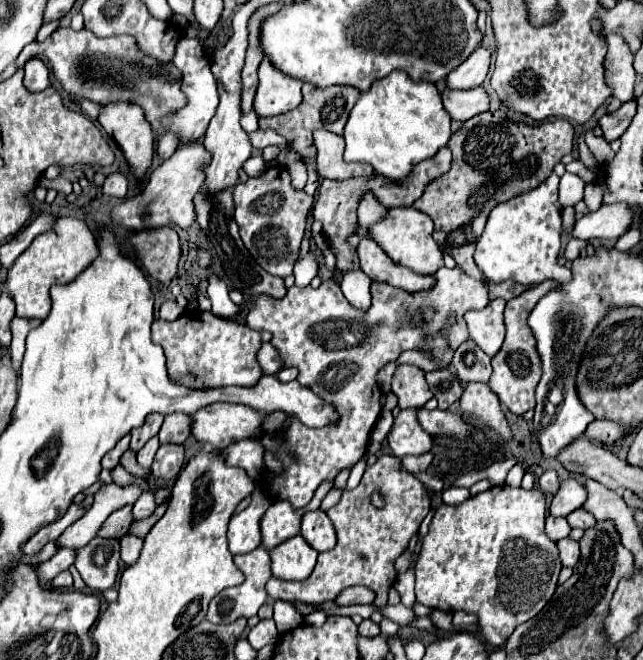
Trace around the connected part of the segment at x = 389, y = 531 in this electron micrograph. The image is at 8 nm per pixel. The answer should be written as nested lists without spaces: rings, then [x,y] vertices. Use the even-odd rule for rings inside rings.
[[[391,454],[379,456],[379,460],[365,470],[361,484],[355,490],[343,490],[341,502],[327,510],[327,516],[337,532],[335,548],[319,554],[313,574],[303,582],[283,582],[279,578],[271,578],[267,582],[269,596],[273,600],[323,604],[335,600],[341,590],[361,584],[377,594],[373,602],[375,606],[385,606],[387,590],[395,582],[393,564],[397,556],[407,550],[409,540],[415,536],[429,510],[431,502],[425,494],[425,486],[413,474],[401,468],[401,460]],[[373,492],[383,498],[385,504],[381,508],[373,506]]]

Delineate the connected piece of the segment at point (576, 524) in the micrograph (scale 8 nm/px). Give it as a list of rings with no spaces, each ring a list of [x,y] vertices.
[[[577,508],[575,512],[571,512],[569,516],[567,516],[567,522],[571,524],[571,528],[589,528],[589,526],[593,526],[595,524],[595,518],[587,512],[587,510],[583,510],[583,508]]]

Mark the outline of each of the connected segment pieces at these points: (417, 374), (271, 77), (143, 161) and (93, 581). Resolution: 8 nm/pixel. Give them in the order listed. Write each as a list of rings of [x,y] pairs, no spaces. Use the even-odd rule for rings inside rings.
[[[403,364],[395,370],[391,390],[399,400],[399,408],[421,408],[433,398],[433,392],[425,382],[425,372],[409,364]]]
[[[263,58],[259,66],[259,86],[253,100],[253,110],[261,118],[279,116],[293,110],[301,102],[301,82],[271,68],[271,62]]]
[[[131,102],[103,104],[97,122],[121,146],[133,174],[143,176],[151,166],[155,146],[155,134],[143,116],[143,108]]]
[[[93,538],[77,550],[75,568],[91,590],[103,592],[115,584],[119,574],[119,550],[121,538]]]

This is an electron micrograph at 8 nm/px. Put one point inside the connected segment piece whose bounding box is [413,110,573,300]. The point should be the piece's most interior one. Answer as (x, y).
(494, 159)

